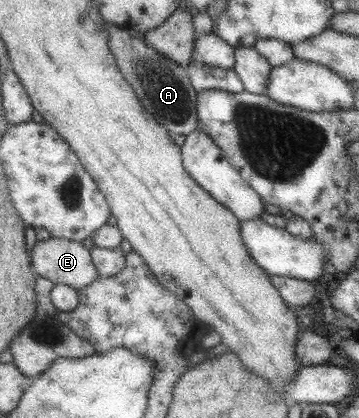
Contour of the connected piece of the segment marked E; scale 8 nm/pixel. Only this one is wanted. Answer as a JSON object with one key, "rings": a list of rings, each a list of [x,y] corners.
{"rings":[[[50,236],[48,240],[40,240],[34,245],[31,251],[31,264],[38,276],[49,278],[53,283],[62,283],[78,290],[92,282],[98,275],[94,263],[91,261],[91,252],[86,250],[81,242],[72,242],[64,238]]]}

